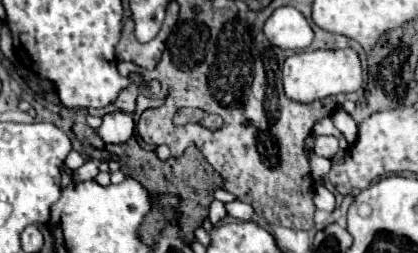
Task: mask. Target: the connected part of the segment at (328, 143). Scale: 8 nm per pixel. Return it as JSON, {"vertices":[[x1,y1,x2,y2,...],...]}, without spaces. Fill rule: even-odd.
{"vertices":[[315,136,315,146,313,146,313,152,317,156,325,156,325,158,331,158,339,148,339,140,335,136]]}

